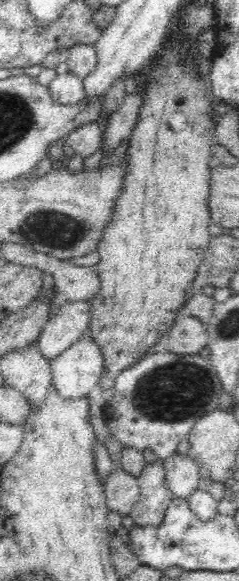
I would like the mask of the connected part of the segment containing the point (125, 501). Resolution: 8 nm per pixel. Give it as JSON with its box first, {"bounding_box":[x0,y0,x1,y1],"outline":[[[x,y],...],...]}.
{"bounding_box":[104,467,140,517],"outline":[[[115,467],[104,486],[107,507],[122,517],[128,517],[140,496],[138,479]]]}

